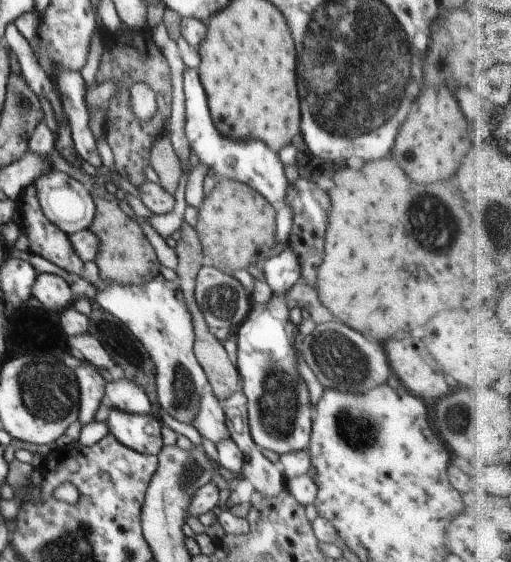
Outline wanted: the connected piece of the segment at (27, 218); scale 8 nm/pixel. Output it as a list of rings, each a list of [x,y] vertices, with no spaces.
[[[33,185],[24,191],[17,204],[21,230],[30,241],[29,252],[81,277],[84,263],[74,252],[68,236],[44,216]]]

